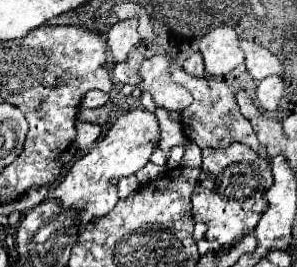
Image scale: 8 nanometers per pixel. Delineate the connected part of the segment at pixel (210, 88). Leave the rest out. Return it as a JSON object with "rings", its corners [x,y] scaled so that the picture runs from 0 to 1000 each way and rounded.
{"rings":[[[582,247],[576,270],[582,270],[576,292],[650,352],[650,390],[616,412],[616,449],[609,449],[616,494],[643,532],[657,532],[670,554],[737,554],[737,547],[771,547],[778,532],[811,532],[906,599],[906,577],[899,577],[892,547],[865,524],[865,502],[859,502],[845,457],[805,419],[785,337],[751,300],[650,292],[650,285],[623,277],[603,247]]]}

